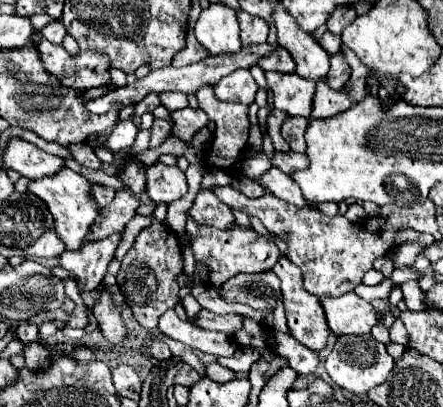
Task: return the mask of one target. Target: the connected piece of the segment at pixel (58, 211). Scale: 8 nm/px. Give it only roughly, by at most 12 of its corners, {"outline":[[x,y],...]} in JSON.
{"outline":[[63,167],[29,191],[53,213],[69,251],[89,243],[101,209],[83,175]]}

